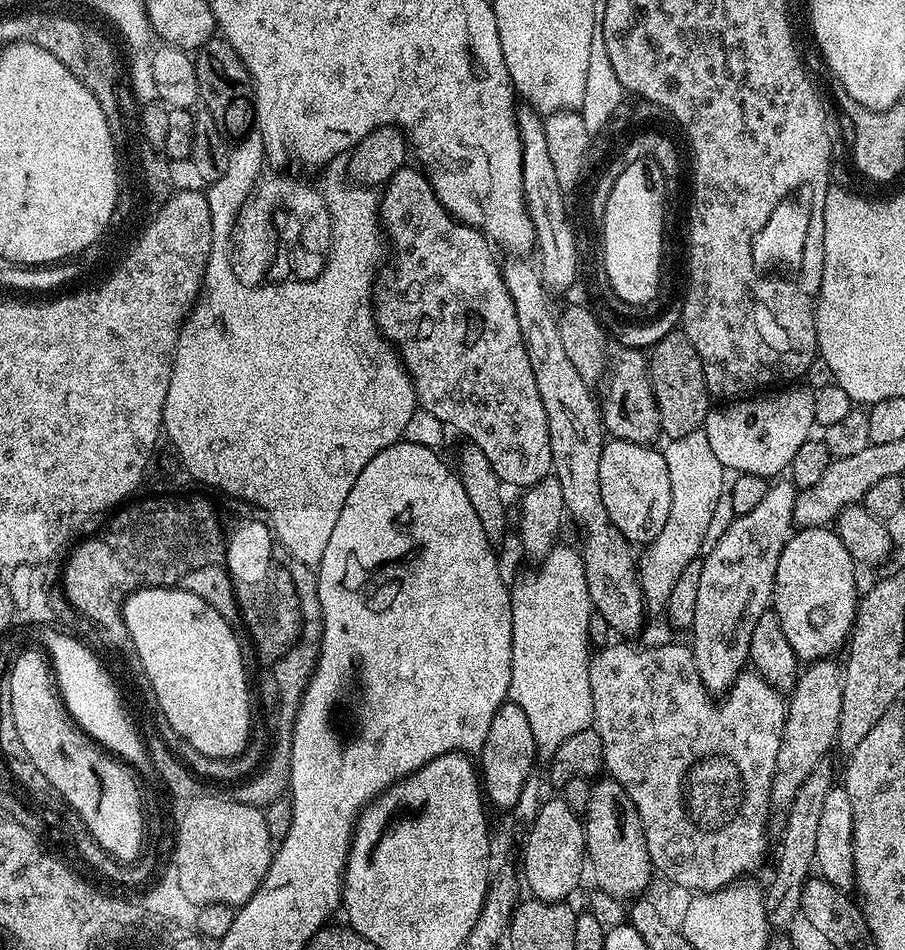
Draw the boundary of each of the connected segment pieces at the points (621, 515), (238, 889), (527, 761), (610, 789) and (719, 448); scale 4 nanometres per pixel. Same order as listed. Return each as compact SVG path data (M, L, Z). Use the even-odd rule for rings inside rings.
M609 439L602 450L602 462L598 462L598 486L602 486L603 505L611 521L629 544L647 546L658 538L658 534L662 534L662 526L666 526L666 517L670 515L670 470L666 470L666 458L659 447Z
M201 794L196 799L187 801L183 808L184 813L180 816L180 825L176 828L176 884L180 887L181 894L192 903L192 906L199 906L201 904L231 904L239 906L245 904L258 890L258 886L270 866L274 851L274 841L270 838L270 830L266 830L266 818L263 811L254 806L246 806L238 798L223 800L220 796L207 796L207 794Z
M505 701L490 722L486 742L480 751L480 777L487 801L506 812L511 811L520 798L520 792L529 775L532 773L537 750L530 723L522 708L512 701Z
M603 779L592 784L582 820L586 858L597 886L606 895L628 902L639 897L648 879L654 876L652 859L646 850L642 822L634 802L630 802L630 794L626 794L616 780Z
M800 386L785 387L788 388L785 392L768 390L751 398L717 403L720 404L717 408L716 405L709 407L702 431L710 438L710 447L724 469L732 474L776 478L789 467L794 454L813 435L812 428L816 424L815 391L807 386L796 387Z

